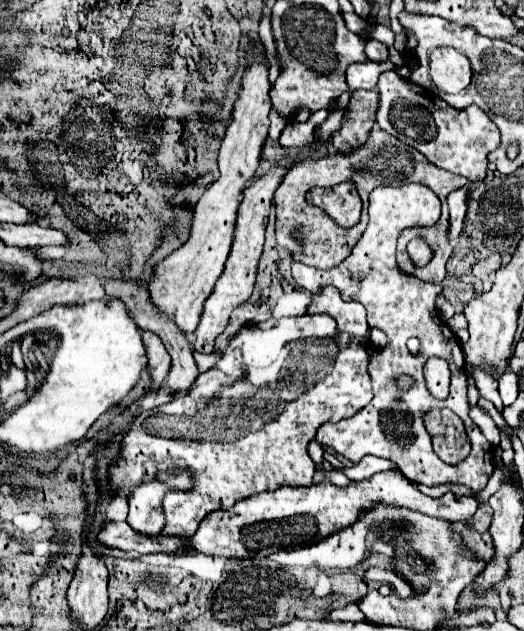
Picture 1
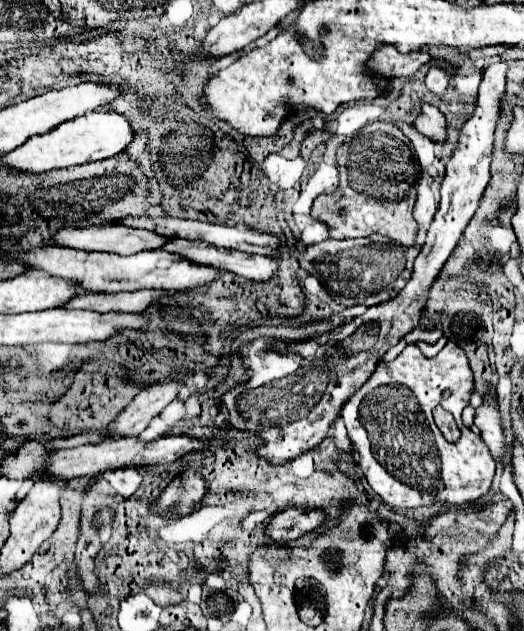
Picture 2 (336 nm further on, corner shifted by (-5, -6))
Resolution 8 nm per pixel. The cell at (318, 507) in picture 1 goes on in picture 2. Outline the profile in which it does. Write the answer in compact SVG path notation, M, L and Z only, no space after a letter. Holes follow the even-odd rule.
M288 508L276 516L272 516L270 524L266 526L266 534L272 538L272 540L278 540L278 542L288 542L288 540L296 540L300 538L302 534L318 528L322 522L324 522L324 514L322 512L310 512L310 514L304 514L302 510L298 508Z

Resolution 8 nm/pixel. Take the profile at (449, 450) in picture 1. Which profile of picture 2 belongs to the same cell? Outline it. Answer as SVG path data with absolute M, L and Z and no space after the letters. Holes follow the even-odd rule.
M436 408L436 410L434 410L434 420L436 420L436 424L438 424L438 428L442 430L442 434L444 434L446 440L456 442L456 440L460 438L460 430L458 430L454 418L450 416L450 412L446 412L446 410L442 410L442 408Z

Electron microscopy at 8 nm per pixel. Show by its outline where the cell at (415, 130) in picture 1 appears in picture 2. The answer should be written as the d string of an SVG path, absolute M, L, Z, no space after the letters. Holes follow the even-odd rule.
M424 104L422 106L422 114L416 120L416 130L422 132L424 136L436 140L436 142L444 142L446 140L444 114L438 108L434 108L430 104Z

